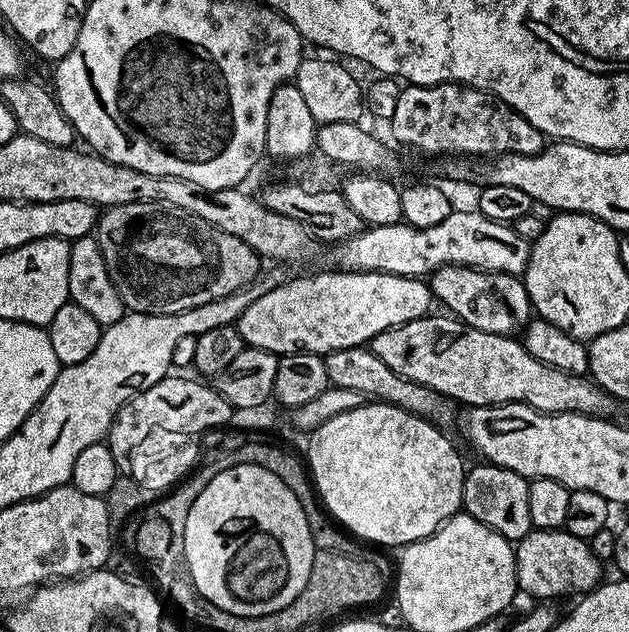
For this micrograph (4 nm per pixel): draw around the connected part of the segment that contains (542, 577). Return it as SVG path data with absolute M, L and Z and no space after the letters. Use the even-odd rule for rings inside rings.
M533 528L532 531L530 531L530 533L527 534L527 536L525 536L525 538L521 538L520 541L515 543L514 546L516 552L516 580L519 589L523 591L523 593L525 590L525 592L528 594L536 594L536 593L544 594L540 596L548 596L548 593L550 593L551 590L557 590L557 592L560 594L568 594L571 592L571 590L580 590L579 592L587 592L593 589L593 587L595 587L598 582L598 579L596 579L596 577L598 577L600 574L600 566L598 563L596 563L596 558L594 555L592 555L592 550L588 546L591 545L589 545L589 543L585 541L585 539L575 538L575 536L567 532L561 532L560 530L537 530Z

